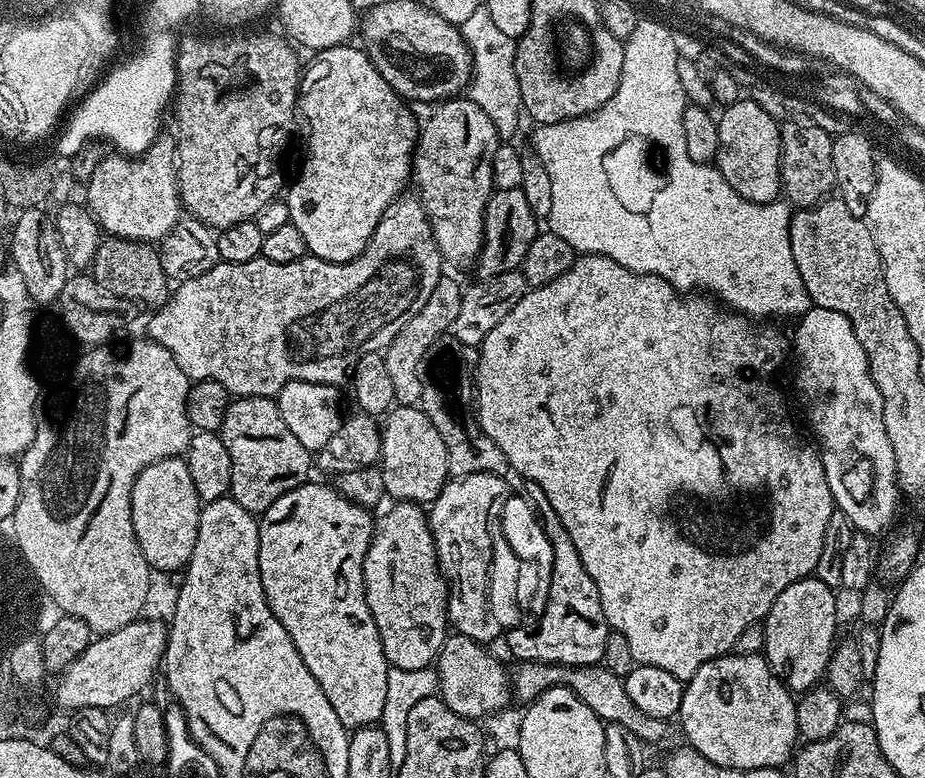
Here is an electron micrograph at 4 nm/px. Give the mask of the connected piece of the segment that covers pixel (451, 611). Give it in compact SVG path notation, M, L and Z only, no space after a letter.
M470 474L449 479L438 498L427 509L428 525L436 547L436 561L448 581L448 623L457 633L479 642L503 637L521 623L520 608L516 605L516 591L520 588L522 561L507 544L500 525L504 500L510 495L509 481L494 474Z

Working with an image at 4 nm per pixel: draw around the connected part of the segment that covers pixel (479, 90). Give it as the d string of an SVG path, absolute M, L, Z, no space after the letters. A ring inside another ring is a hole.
M491 26L484 28L463 29L464 40L472 51L472 78L466 89L467 99L482 106L486 118L494 122L494 130L501 141L508 142L512 135L520 128L520 116L522 120L522 105L520 103L520 91L518 90L518 74L514 70L514 58L516 57L516 41L511 40L502 30Z

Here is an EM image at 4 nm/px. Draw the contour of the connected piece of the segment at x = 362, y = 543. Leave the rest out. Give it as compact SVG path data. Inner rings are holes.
M309 482L282 494L282 498L278 498L278 502L274 502L274 506L267 508L258 520L260 526L258 566L262 574L262 586L270 610L276 615L278 622L282 622L282 626L286 626L286 634L290 634L298 654L302 654L302 662L306 662L306 670L310 670L310 674L314 674L318 686L322 686L322 694L326 694L330 706L334 706L334 714L338 714L338 722L342 722L342 726L349 730L370 728L380 724L386 699L387 674L390 669L386 654L382 650L378 626L374 626L374 618L370 614L370 606L366 602L366 594L364 593L364 559L366 558L366 550L372 545L374 527L374 516L372 515L373 513L369 509L350 502L343 494L336 491L335 487L328 485L327 488L324 484Z

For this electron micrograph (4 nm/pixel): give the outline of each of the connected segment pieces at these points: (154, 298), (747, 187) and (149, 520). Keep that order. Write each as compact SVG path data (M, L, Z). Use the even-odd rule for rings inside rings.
M101 239L98 254L94 254L90 265L90 275L104 291L128 300L132 305L145 304L148 310L155 310L168 302L170 281L162 270L159 251L141 240Z
M751 98L735 100L718 116L718 150L714 161L722 178L738 190L742 198L769 204L781 195L780 136L781 125Z
M167 456L138 474L132 491L132 521L136 541L149 568L157 573L179 573L187 565L198 538L201 507L202 501L198 498L198 490L194 490L187 459Z

